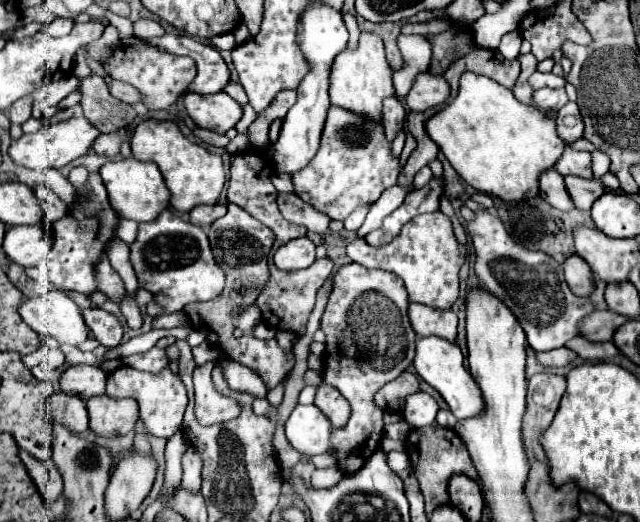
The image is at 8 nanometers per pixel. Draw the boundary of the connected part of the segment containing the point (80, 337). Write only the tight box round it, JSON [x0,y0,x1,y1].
[20,289,88,347]

